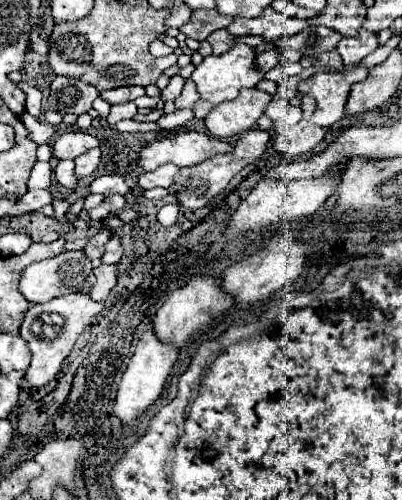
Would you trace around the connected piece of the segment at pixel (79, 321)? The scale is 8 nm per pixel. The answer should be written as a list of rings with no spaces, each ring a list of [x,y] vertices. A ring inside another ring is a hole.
[[[86,292],[84,294],[66,294],[66,296],[58,296],[46,304],[32,304],[24,316],[24,322],[20,326],[20,336],[26,340],[28,350],[32,354],[30,366],[24,374],[24,382],[30,388],[38,388],[38,386],[46,386],[58,372],[60,372],[60,364],[62,360],[70,354],[76,338],[84,332],[86,326],[90,326],[92,318],[96,314],[100,314],[100,310],[104,308],[102,302],[94,302]],[[34,324],[40,324],[40,332],[34,332]]]

